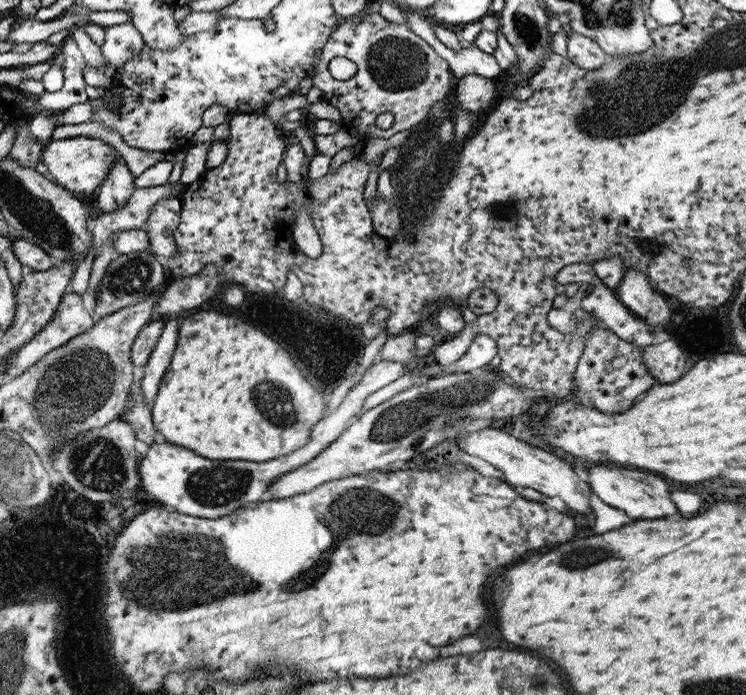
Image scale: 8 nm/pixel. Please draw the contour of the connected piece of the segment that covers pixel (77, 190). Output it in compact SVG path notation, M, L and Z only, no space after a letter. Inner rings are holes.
M79 136L62 140L49 140L41 152L41 162L45 164L48 172L57 186L68 190L72 194L82 194L85 198L92 198L95 190L105 180L113 160L118 154L113 147L97 138Z

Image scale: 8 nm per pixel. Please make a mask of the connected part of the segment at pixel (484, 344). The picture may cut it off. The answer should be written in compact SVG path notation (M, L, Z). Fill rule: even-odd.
M475 335L471 343L465 349L465 353L451 366L445 368L445 372L465 373L479 367L488 367L489 360L498 353L495 341L485 335Z

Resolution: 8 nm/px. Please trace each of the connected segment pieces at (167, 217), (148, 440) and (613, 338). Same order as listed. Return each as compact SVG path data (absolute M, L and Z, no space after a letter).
M178 197L159 200L149 211L143 229L149 238L149 251L153 254L169 257L177 253L173 232L179 224L181 202Z
M141 378L134 381L129 388L130 397L127 394L127 399L131 401L131 406L128 407L119 418L127 421L131 427L133 427L133 433L135 433L135 438L141 440L149 447L153 443L153 436L155 436L155 428L151 422L151 408L150 401L143 398L141 394Z
M597 326L584 336L585 348L578 358L573 376L574 390L581 390L599 412L621 412L635 403L635 399L643 396L656 380L647 372L639 347L629 345L605 326Z

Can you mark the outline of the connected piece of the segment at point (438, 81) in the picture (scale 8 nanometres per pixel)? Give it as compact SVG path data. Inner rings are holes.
M376 10L342 18L323 44L319 61L314 62L309 73L309 80L312 86L321 90L320 101L339 111L341 129L358 133L358 140L389 138L397 132L412 130L427 117L433 103L448 100L455 85L445 58L411 32L406 24L389 22ZM333 57L354 62L354 76L341 81L331 78L326 67ZM383 112L393 116L393 124L384 131L375 126L375 117Z

